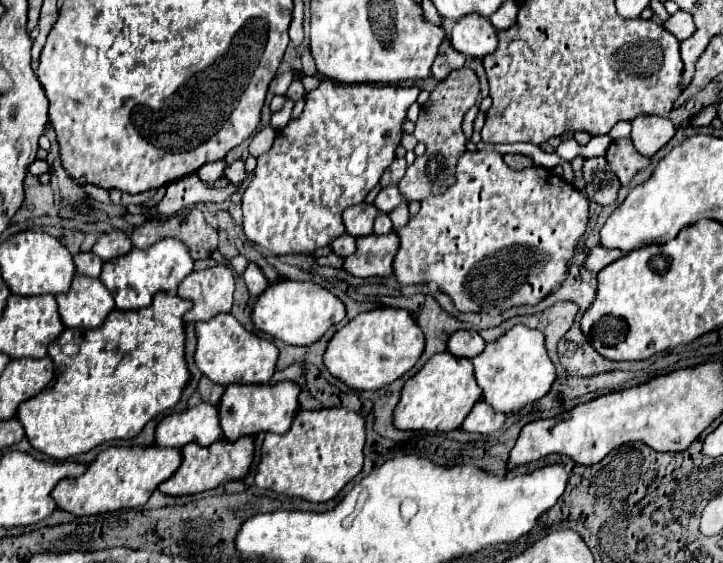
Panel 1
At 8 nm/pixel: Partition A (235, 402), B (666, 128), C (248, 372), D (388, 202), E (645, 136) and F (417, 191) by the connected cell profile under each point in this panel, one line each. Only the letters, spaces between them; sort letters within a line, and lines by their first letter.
A
B E
C
D
F

